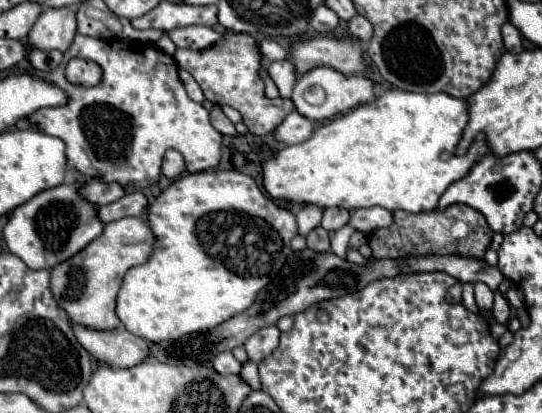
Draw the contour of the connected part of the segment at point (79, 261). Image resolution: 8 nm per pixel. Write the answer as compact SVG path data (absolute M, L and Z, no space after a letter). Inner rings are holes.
M127 216L105 224L105 230L85 250L61 262L51 270L51 290L59 306L67 312L73 324L83 324L93 330L113 330L121 324L115 312L115 300L125 272L145 264L153 254L155 236L143 218Z

